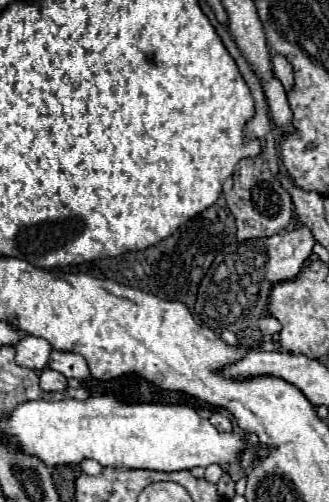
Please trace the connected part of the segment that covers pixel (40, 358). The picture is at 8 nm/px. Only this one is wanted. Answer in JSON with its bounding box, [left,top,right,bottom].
[16,335,52,371]

